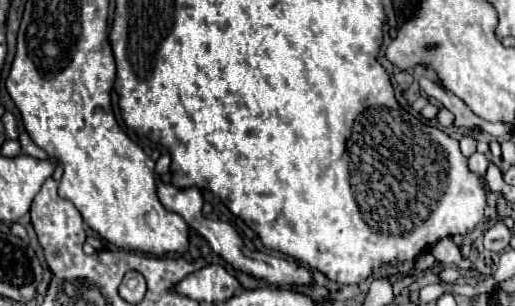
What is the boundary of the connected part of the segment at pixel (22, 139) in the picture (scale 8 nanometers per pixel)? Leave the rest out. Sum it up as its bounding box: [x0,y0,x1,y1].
[19,131,50,159]

